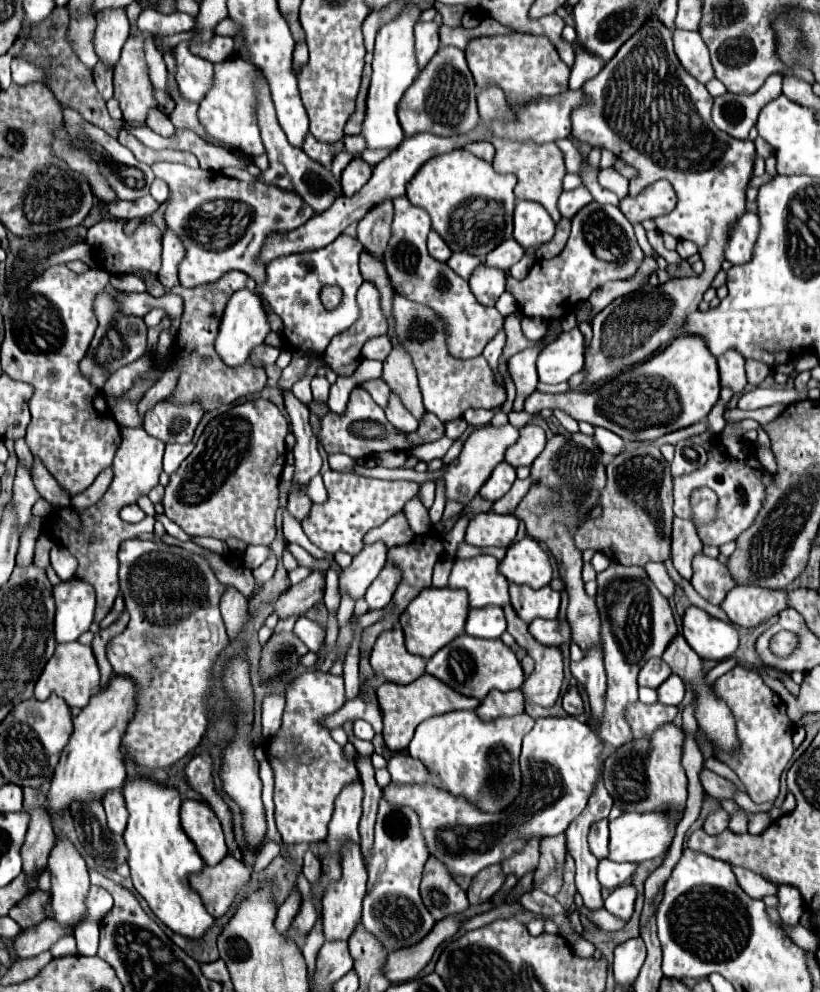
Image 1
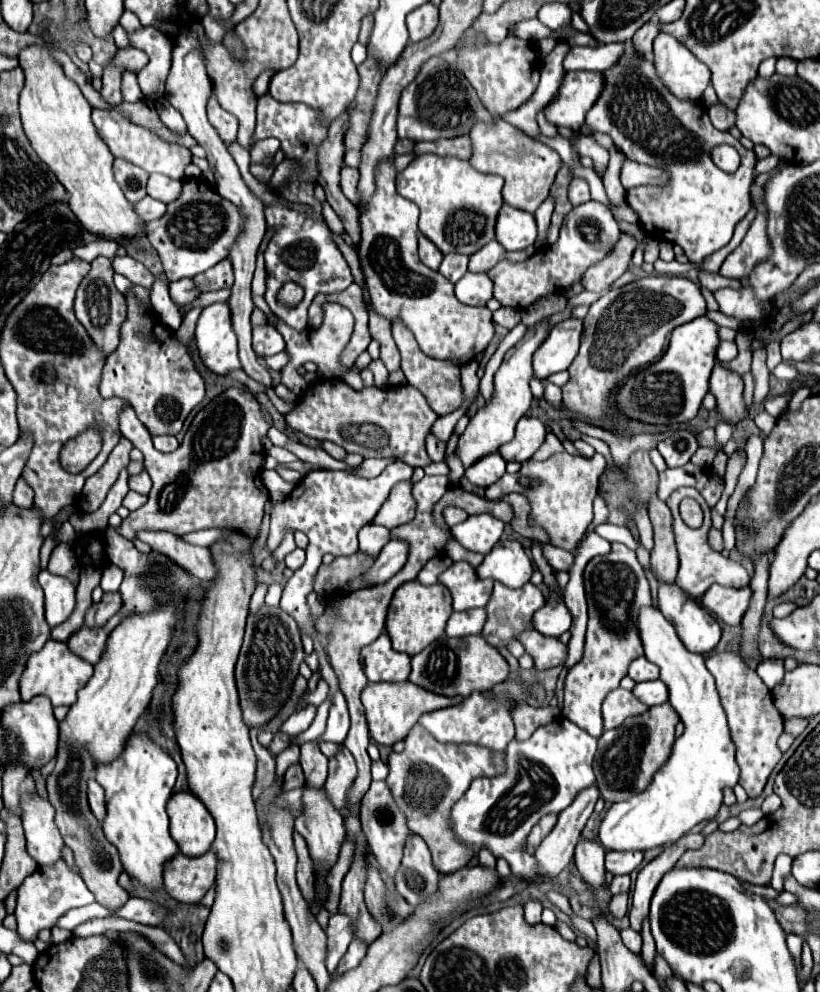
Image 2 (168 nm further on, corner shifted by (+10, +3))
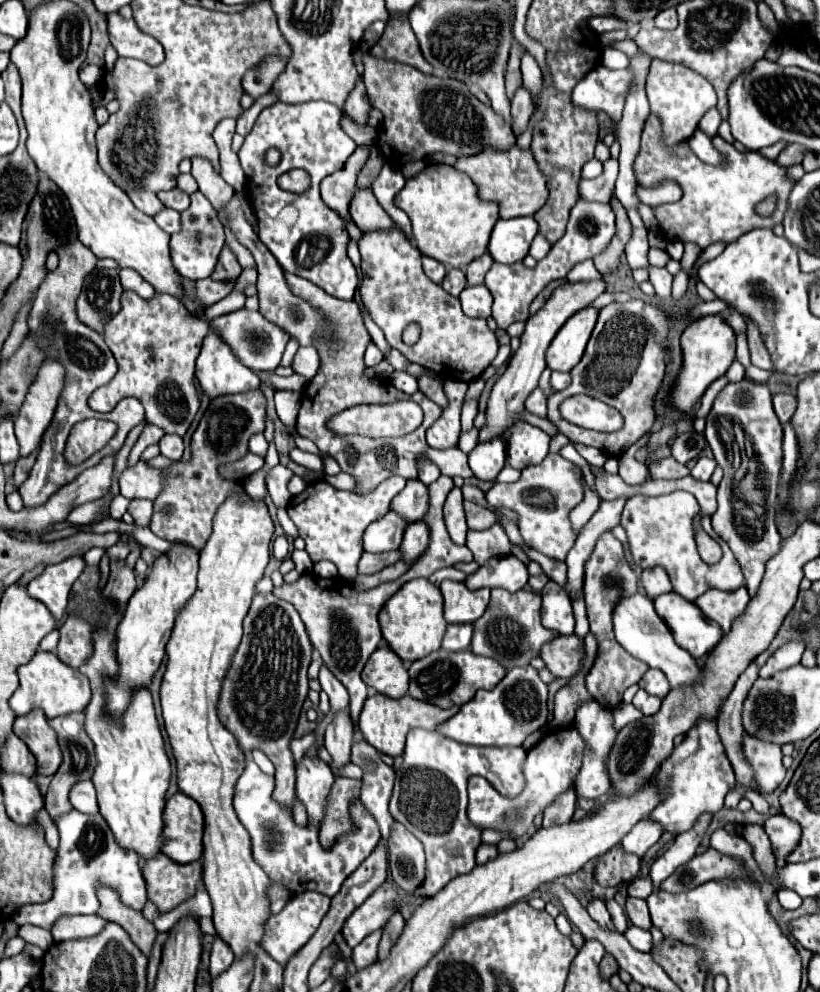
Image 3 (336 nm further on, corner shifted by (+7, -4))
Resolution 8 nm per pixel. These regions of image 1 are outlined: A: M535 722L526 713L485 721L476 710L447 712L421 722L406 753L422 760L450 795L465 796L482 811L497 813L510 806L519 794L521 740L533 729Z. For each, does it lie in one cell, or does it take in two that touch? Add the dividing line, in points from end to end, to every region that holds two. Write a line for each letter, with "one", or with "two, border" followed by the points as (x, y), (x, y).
A: one

